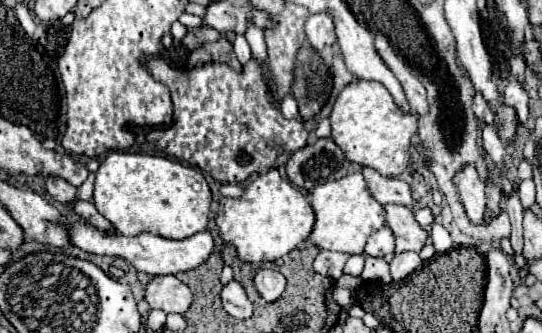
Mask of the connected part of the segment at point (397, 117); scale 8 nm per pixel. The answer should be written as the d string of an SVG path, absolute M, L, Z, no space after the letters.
M357 80L341 90L331 110L331 138L343 150L345 158L359 166L369 166L377 170L381 176L399 177L410 164L409 144L413 134L417 134L417 116L405 116L393 102L389 90L379 82Z

